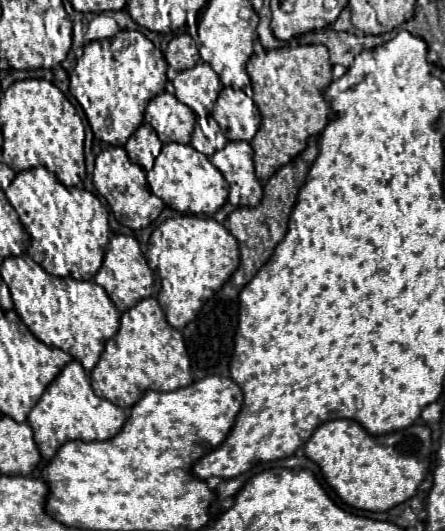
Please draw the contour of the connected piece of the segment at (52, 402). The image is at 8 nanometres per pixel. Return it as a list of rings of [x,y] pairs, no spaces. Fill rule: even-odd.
[[[71,360],[61,374],[47,386],[39,402],[33,406],[33,410],[27,416],[29,426],[33,428],[35,442],[39,446],[39,452],[45,460],[51,460],[57,452],[57,448],[67,440],[109,440],[113,438],[121,426],[125,424],[125,412],[117,404],[95,396],[91,388],[91,378],[83,370],[81,362]]]

